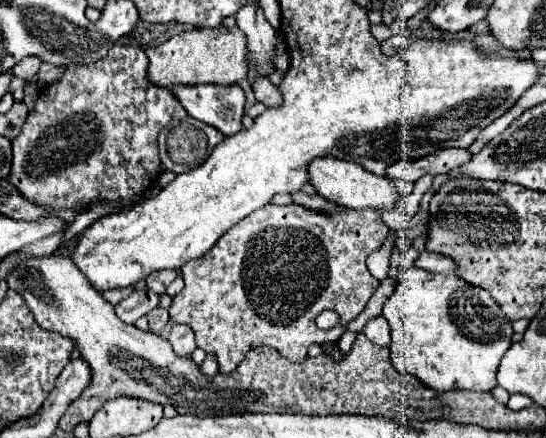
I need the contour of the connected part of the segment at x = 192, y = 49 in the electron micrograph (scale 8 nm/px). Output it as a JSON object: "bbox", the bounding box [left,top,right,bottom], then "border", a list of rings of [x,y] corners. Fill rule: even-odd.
{"bbox":[143,27,249,89],"border":[[[237,27],[193,29],[171,37],[157,47],[143,47],[149,57],[151,83],[171,89],[173,85],[201,85],[201,83],[239,83],[247,79],[249,47],[243,32]]]}

